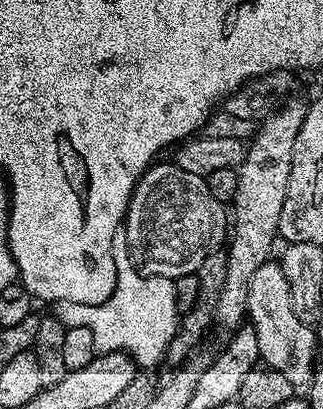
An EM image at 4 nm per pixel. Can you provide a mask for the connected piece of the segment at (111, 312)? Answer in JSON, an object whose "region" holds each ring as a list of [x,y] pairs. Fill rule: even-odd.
{"region":[[[121,244],[114,249],[117,283],[115,292],[103,304],[75,304],[59,302],[55,316],[65,327],[82,326],[91,330],[98,351],[109,354],[112,350],[125,350],[129,342],[129,330],[133,330],[145,318],[145,338],[149,342],[161,342],[162,347],[171,344],[177,331],[179,315],[176,310],[174,279],[146,276],[129,259],[129,247]]]}

